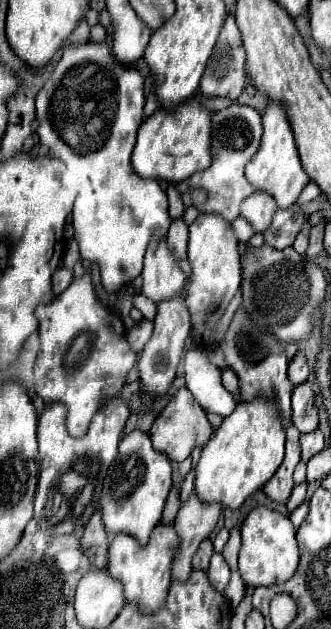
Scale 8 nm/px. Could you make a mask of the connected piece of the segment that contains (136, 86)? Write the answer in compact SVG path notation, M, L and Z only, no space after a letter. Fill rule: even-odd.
M106 43L68 45L62 59L56 63L48 81L36 95L36 119L38 137L46 153L56 155L78 177L78 195L72 207L74 239L80 245L80 257L98 265L102 285L108 293L118 291L128 281L134 281L142 273L142 259L154 229L160 229L160 237L170 227L166 193L156 179L142 179L132 171L130 153L134 149L136 131L144 119L144 77L138 69L120 63Z

